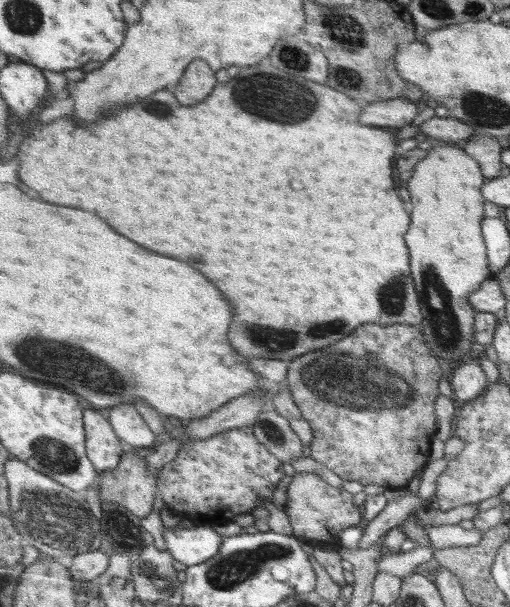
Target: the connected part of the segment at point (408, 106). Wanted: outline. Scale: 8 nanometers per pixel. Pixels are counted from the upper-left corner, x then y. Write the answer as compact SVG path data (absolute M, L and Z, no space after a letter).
M404 98L362 103L362 115L358 122L376 127L402 127L410 124L418 115L416 103Z

